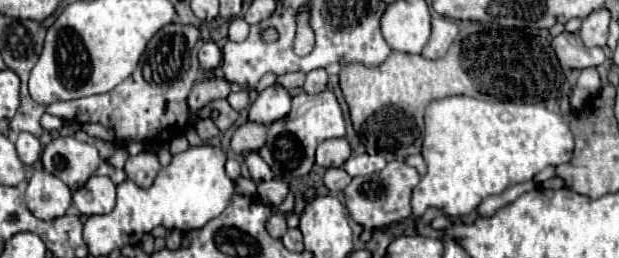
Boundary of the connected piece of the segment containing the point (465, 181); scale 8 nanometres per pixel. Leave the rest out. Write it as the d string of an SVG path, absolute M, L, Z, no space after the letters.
M455 95L455 97L445 97L445 99L439 99L439 101L431 101L427 111L425 111L425 139L423 139L423 159L427 163L427 175L419 181L419 185L413 189L413 199L411 199L411 205L413 205L413 217L421 217L429 207L437 207L441 209L443 213L451 215L451 217L457 217L457 215L469 215L471 211L477 209L477 205L489 197L489 195L501 195L507 187L511 185L517 185L517 183L525 183L525 181L531 181L539 171L543 171L545 167L549 165L561 165L561 163L569 163L571 161L571 155L573 155L573 135L569 131L569 125L563 121L565 117L557 115L557 113L551 113L543 103L531 103L531 105L525 105L525 103L495 103L495 101L479 101L475 97L467 97L467 95Z

